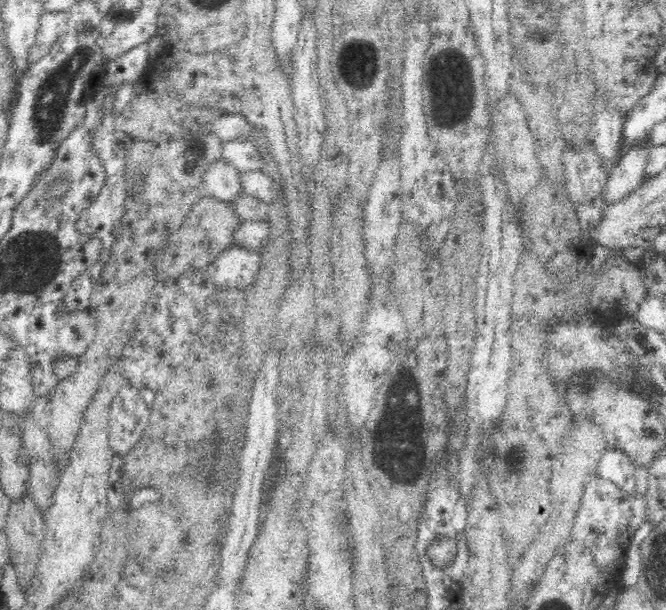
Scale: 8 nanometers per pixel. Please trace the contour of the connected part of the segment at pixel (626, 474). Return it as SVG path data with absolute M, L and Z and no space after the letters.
M608 450L600 458L598 464L598 474L600 478L606 478L614 482L618 488L626 492L634 492L636 478L634 478L634 464L630 462L628 455L622 450Z

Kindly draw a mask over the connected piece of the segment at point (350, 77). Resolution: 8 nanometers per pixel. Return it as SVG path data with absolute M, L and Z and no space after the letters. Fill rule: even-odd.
M350 46L347 52L342 54L340 64L347 81L351 86L366 87L378 68L378 58L368 46ZM360 76L360 80L356 80Z

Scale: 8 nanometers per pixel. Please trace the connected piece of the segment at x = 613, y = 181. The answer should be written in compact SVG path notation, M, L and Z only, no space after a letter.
M644 142L644 146L642 143L632 146L630 152L620 158L614 170L608 172L606 188L604 188L606 190L604 199L608 204L625 198L647 179L645 170L650 147L648 142Z

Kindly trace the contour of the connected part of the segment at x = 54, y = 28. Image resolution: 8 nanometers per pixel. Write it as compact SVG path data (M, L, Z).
M46 12L40 17L39 29L35 38L35 43L31 46L28 53L28 63L41 60L46 56L58 37L64 34L69 16L64 12Z

